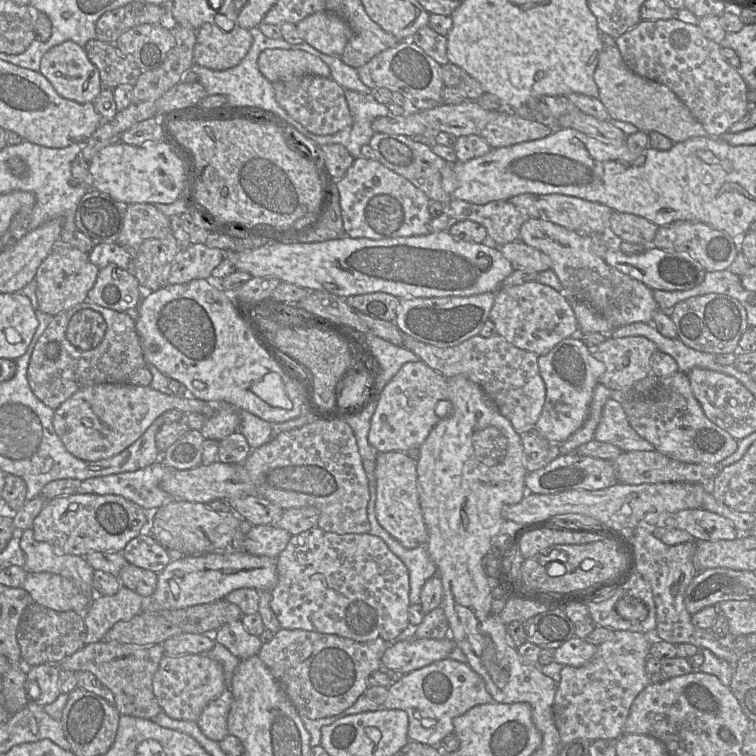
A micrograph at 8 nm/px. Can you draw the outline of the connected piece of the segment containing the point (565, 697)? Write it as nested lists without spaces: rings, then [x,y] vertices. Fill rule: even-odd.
[[[617,630],[609,640],[597,646],[595,655],[588,663],[581,667],[563,666],[554,699],[554,719],[559,731],[561,746],[575,739],[617,740],[624,733],[624,725],[633,701],[651,683],[651,674],[647,671],[646,662],[650,656],[652,639],[653,634]]]

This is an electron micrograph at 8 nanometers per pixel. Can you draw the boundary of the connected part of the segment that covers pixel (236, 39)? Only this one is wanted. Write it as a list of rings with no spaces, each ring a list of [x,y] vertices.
[[[214,22],[203,24],[196,33],[194,63],[215,71],[222,71],[238,65],[249,52],[253,38],[249,29],[235,24],[230,31],[221,29]]]

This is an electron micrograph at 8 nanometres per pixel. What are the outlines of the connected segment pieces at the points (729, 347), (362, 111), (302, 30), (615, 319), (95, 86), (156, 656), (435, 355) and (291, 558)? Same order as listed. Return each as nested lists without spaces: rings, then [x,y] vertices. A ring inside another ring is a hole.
[[[710,293],[688,298],[677,303],[669,312],[677,337],[697,351],[722,354],[739,352],[739,340],[748,328],[745,307],[724,294]]]
[[[345,90],[345,98],[353,117],[351,126],[332,135],[321,136],[308,131],[308,139],[319,146],[341,144],[356,159],[361,157],[361,147],[369,144],[374,134],[372,122],[377,117],[387,116],[387,105],[379,103],[371,94]]]
[[[330,12],[313,13],[296,24],[302,40],[323,54],[340,57],[352,37],[350,25]]]
[[[529,217],[521,225],[519,237],[525,244],[540,250],[550,257],[552,261],[551,269],[558,276],[563,286],[563,292],[568,299],[585,303],[591,310],[606,319],[614,328],[636,322],[652,323],[653,315],[659,309],[653,290],[644,283],[608,265],[592,250],[592,237],[590,235],[567,229],[550,221]]]
[[[65,41],[50,48],[42,57],[40,71],[63,98],[78,102],[94,102],[102,90],[100,73],[89,60],[85,49],[73,41]]]
[[[101,640],[86,644],[57,665],[59,671],[66,669],[93,673],[114,694],[114,705],[120,715],[153,720],[162,708],[153,693],[152,678],[164,655],[166,654],[162,644],[136,645]]]
[[[403,333],[403,347],[444,377],[463,375],[479,385],[517,433],[535,427],[546,397],[536,353],[520,349],[498,334],[491,337],[475,335],[456,346],[437,347]]]
[[[318,526],[312,527],[304,532],[292,535],[286,548],[277,557],[277,573],[278,582],[270,591],[271,607],[284,629],[302,629],[324,634],[334,634],[357,642],[370,642],[376,639],[383,639],[386,642],[394,642],[402,635],[402,633],[408,633],[413,629],[410,625],[408,613],[410,606],[410,581],[408,569],[405,564],[388,548],[386,543],[377,536],[369,533],[337,534],[324,531]]]

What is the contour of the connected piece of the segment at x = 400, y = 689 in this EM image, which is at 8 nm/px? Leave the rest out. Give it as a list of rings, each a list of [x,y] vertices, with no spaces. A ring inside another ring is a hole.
[[[451,658],[436,661],[407,673],[388,688],[383,704],[386,709],[404,710],[408,714],[409,740],[439,747],[443,738],[454,731],[453,719],[477,705],[497,703],[486,689],[483,678],[467,663]]]

